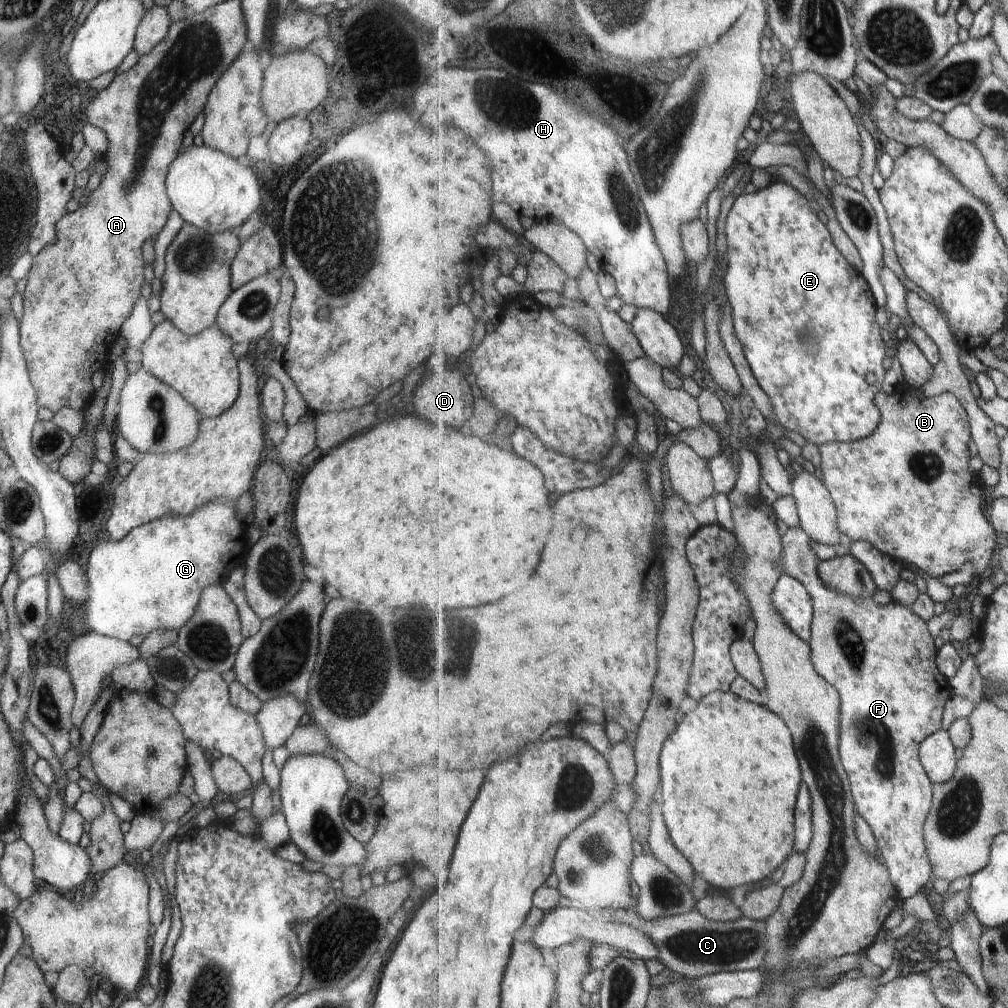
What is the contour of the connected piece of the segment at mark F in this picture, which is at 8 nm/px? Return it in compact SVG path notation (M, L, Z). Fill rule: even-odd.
M802 526L789 527L787 534L783 537L784 553L782 559L778 563L778 569L782 570L782 574L788 574L797 580L800 580L812 595L814 604L814 619L812 622L812 637L809 640L811 647L811 658L813 666L816 667L817 672L825 678L829 684L832 684L841 694L840 706L840 742L839 750L842 762L845 762L844 769L849 772L849 778L852 782L852 793L854 802L856 804L856 812L861 814L863 818L869 823L873 829L875 838L878 842L879 856L881 860L888 866L891 874L892 881L897 887L899 896L903 901L915 896L921 888L931 881L934 877L934 870L929 858L928 848L925 844L924 826L928 820L929 811L932 809L932 802L934 799L933 787L934 784L929 778L928 771L925 770L924 763L920 759L920 746L921 743L932 734L939 732L943 729L942 722L944 721L944 708L948 704L948 700L954 696L953 687L950 681L944 674L940 673L940 667L937 664L936 658L938 649L935 648L935 640L929 634L927 628L927 621L921 618L917 613L914 613L909 607L903 606L897 601L889 604L882 605L875 599L855 598L843 593L834 591L828 587L818 573L818 566L820 565L819 557L812 547L812 538L805 532Z

